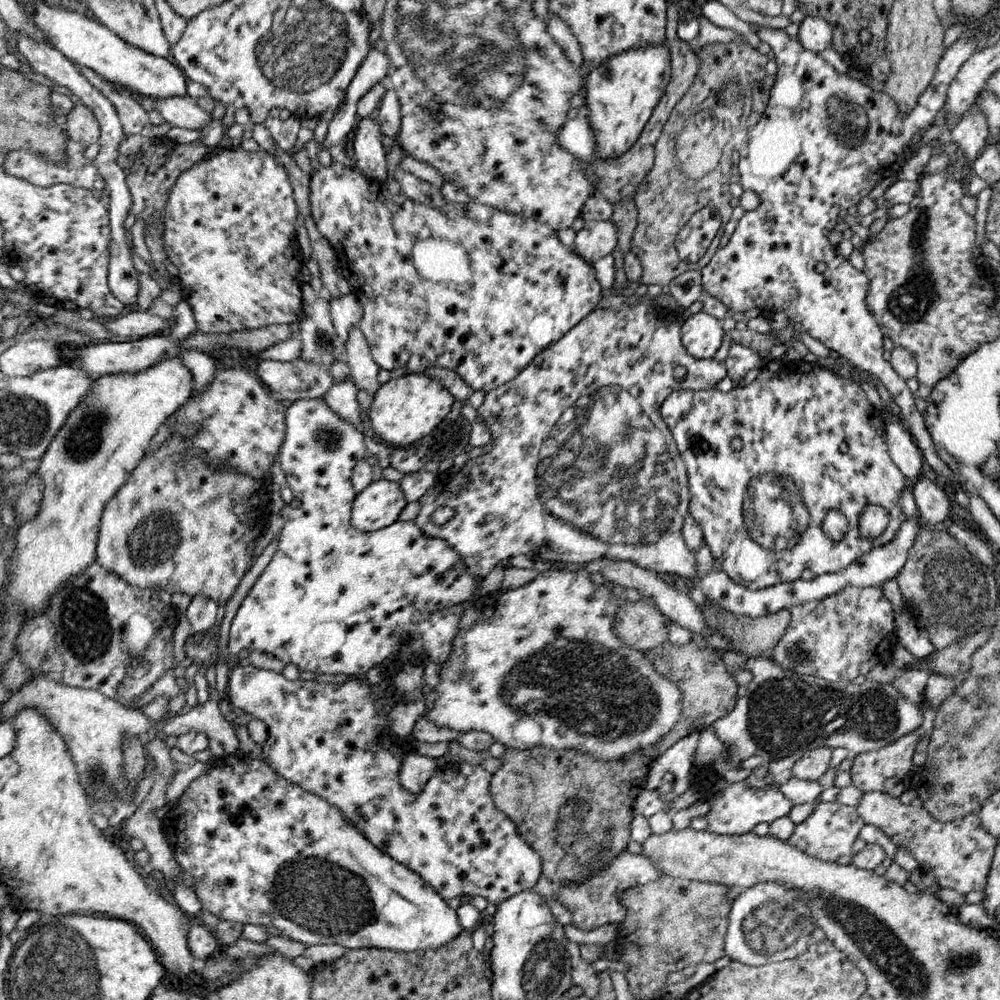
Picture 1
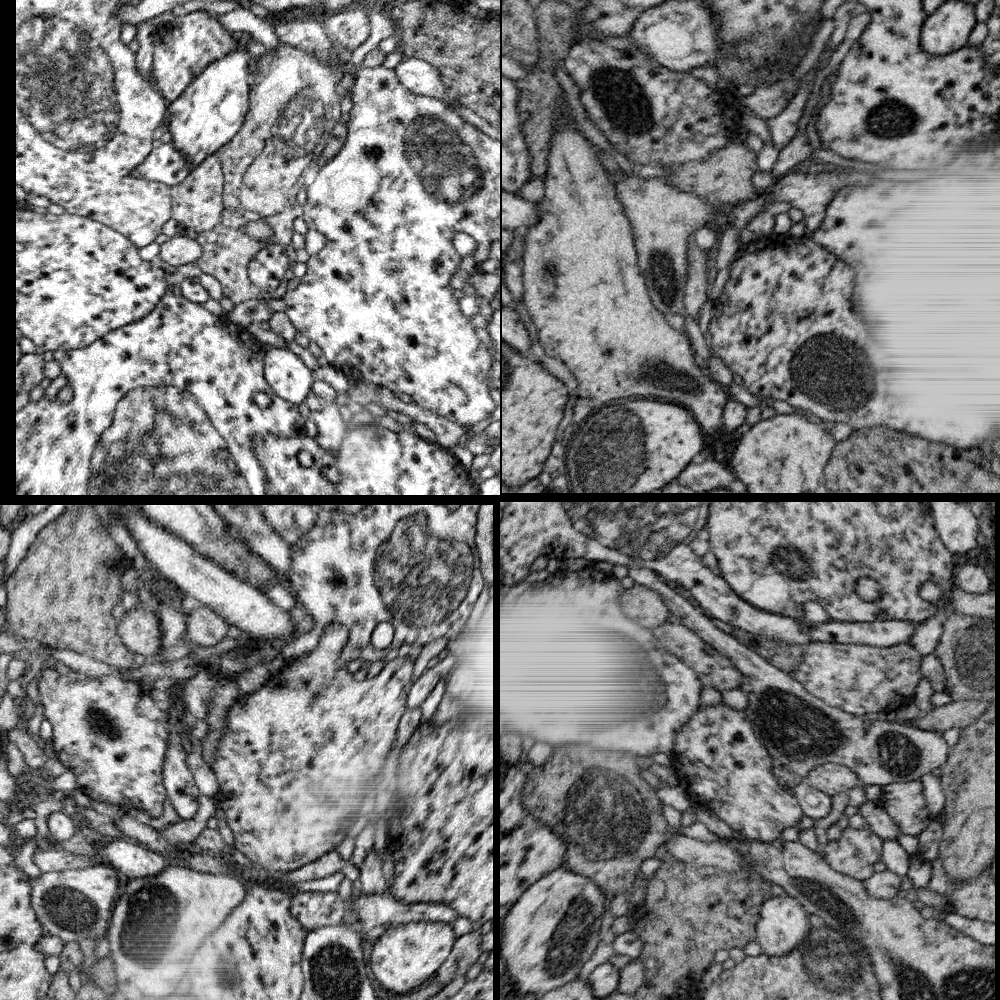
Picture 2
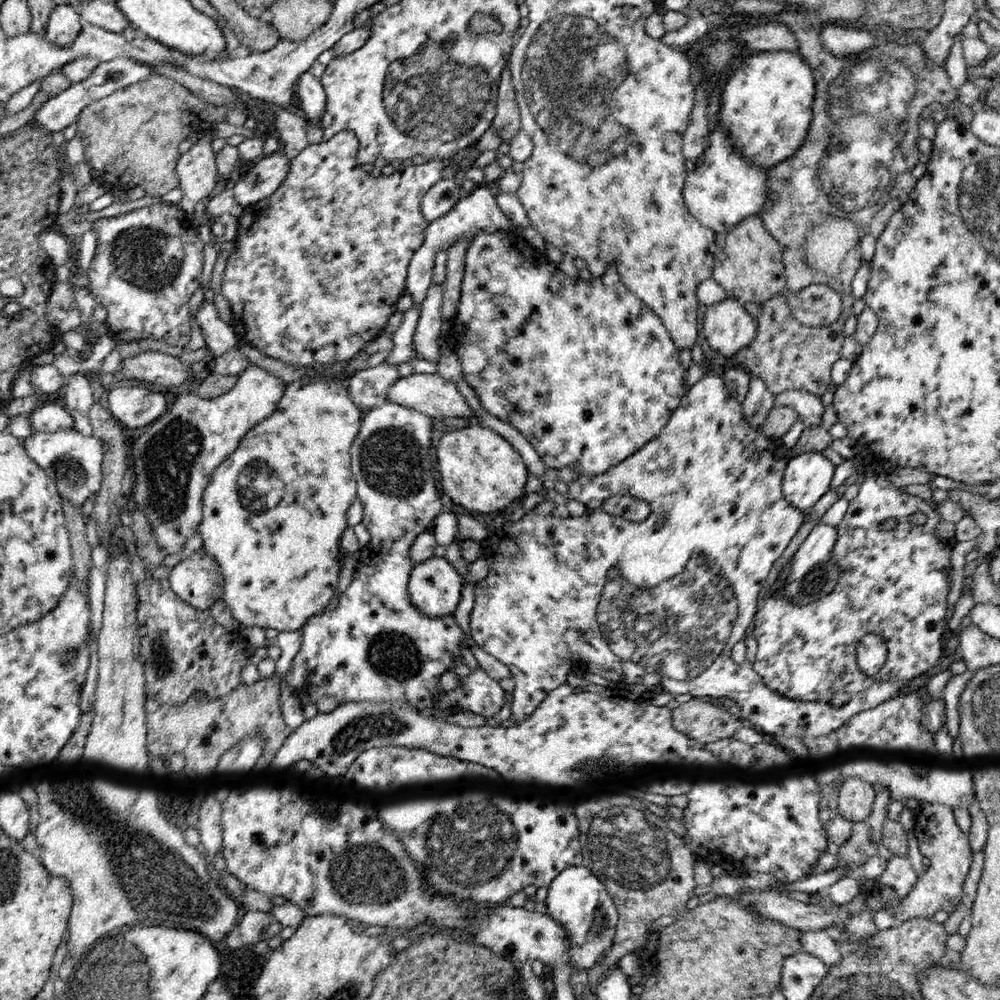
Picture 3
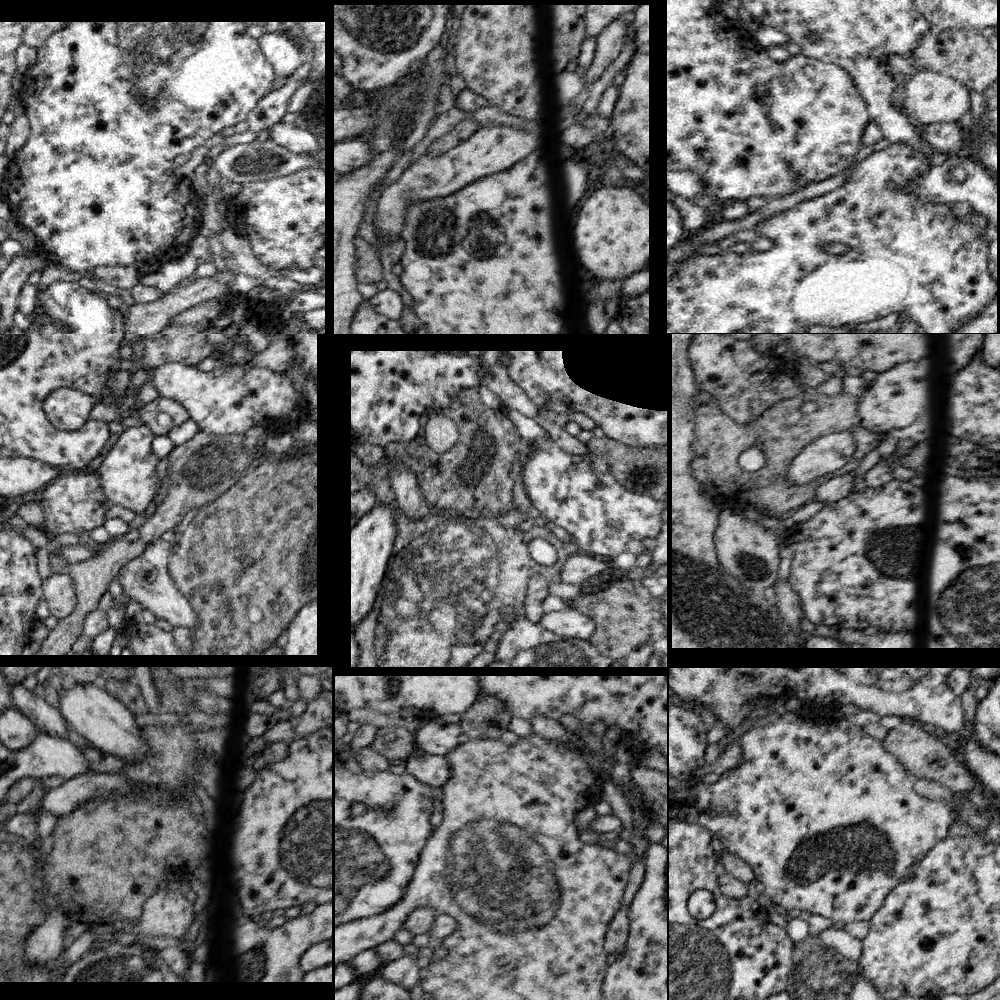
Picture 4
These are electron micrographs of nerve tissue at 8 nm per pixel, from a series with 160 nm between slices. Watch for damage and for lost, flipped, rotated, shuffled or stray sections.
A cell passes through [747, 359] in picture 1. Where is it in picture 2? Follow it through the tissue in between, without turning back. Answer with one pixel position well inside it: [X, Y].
[325, 408]

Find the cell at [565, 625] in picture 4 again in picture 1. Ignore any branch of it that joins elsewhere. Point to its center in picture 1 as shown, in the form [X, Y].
[815, 33]

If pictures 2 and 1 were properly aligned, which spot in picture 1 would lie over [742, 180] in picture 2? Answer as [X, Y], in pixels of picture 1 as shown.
[180, 691]

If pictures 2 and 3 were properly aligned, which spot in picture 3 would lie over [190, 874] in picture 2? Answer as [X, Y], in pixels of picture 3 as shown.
[211, 407]

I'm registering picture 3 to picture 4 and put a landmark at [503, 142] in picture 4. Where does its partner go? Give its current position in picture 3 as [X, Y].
[271, 381]

